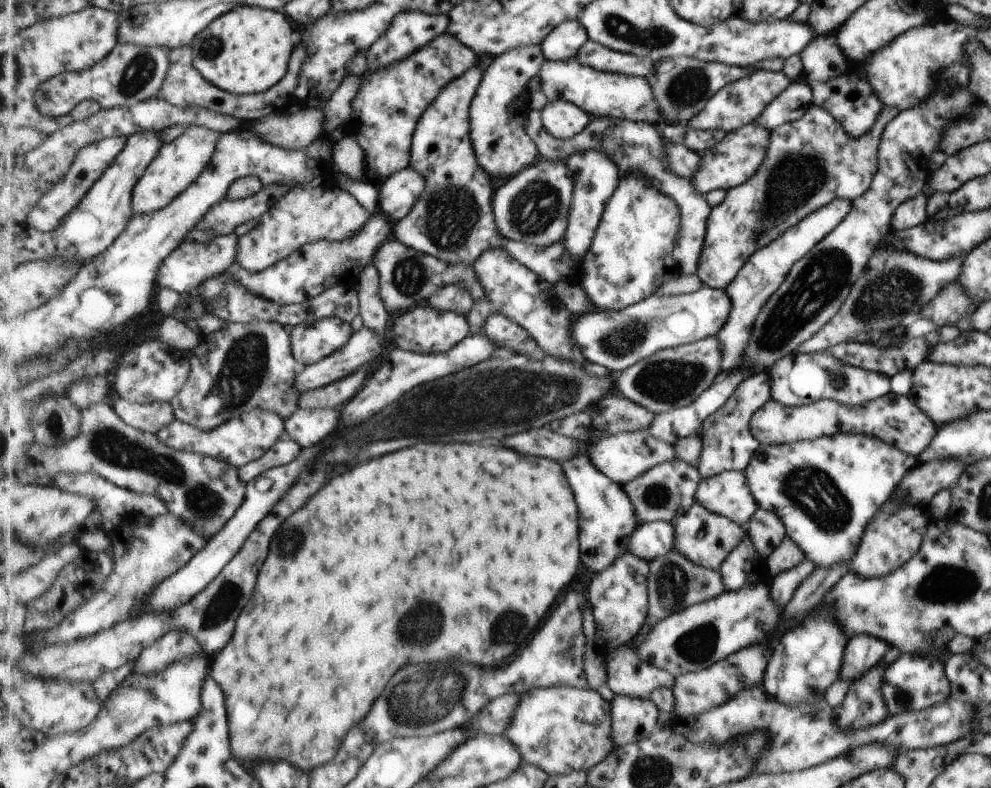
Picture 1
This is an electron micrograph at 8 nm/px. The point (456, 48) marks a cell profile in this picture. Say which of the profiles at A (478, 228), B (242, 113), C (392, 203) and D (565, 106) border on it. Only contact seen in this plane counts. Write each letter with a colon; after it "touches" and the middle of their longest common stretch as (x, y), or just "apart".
A: touches (432, 101)
B: apart
C: touches (394, 174)
D: apart

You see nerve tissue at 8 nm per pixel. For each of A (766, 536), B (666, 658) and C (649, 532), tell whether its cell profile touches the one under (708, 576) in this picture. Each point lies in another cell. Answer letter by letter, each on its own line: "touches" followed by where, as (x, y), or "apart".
A: apart
B: touches (681, 610)
C: touches (662, 555)

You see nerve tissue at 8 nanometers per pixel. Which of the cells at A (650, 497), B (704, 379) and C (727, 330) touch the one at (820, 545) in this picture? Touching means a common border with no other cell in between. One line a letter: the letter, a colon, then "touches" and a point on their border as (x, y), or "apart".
A: apart
B: apart
C: apart

